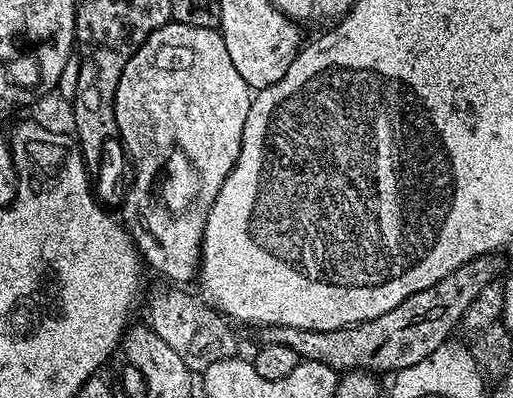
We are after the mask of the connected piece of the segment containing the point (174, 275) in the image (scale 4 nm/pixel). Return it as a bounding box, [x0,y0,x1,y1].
[115,21,252,284]

